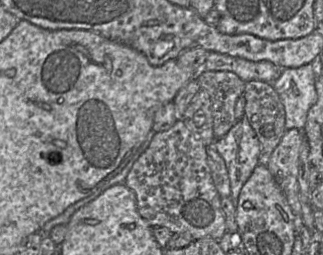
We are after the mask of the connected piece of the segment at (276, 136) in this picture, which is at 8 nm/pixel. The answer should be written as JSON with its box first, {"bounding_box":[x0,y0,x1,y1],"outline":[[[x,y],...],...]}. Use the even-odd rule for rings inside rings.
{"bounding_box":[243,80,286,167],"outline":[[[260,80],[246,82],[243,93],[245,98],[245,116],[260,142],[259,164],[267,167],[273,150],[278,146],[286,132],[285,108],[274,86]]]}

